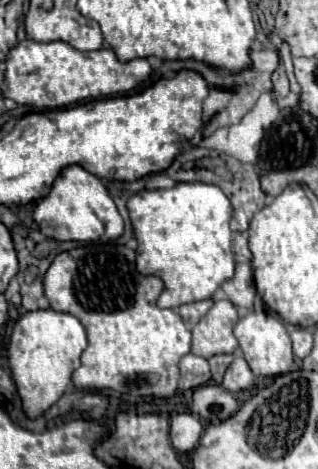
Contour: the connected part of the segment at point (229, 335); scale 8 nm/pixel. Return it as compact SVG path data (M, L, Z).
M219 300L211 310L193 326L193 346L191 352L203 358L215 354L233 354L237 348L235 324L239 320L237 308L229 300Z

